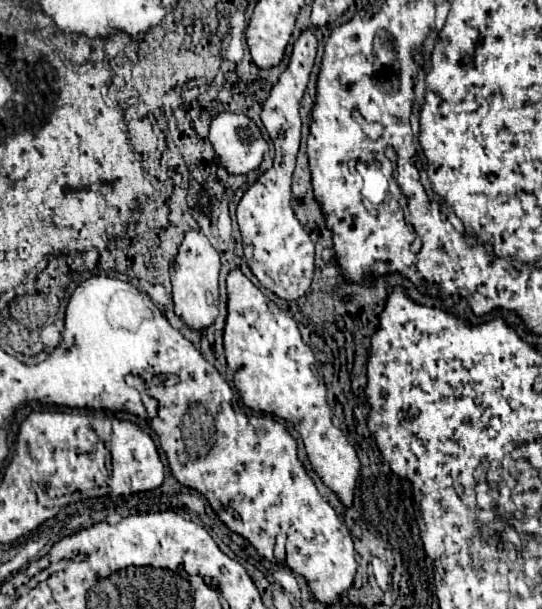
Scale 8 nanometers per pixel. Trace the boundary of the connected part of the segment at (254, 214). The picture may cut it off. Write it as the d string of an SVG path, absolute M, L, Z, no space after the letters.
M304 30L294 44L292 58L278 84L272 88L268 100L264 102L262 122L274 142L276 158L274 166L264 172L242 196L236 218L244 240L244 256L264 288L274 292L282 300L298 300L306 294L314 274L314 244L304 232L302 224L296 220L290 206L290 178L296 164L296 152L300 146L300 114L298 104L306 90L310 70L316 58L316 36L312 30Z

